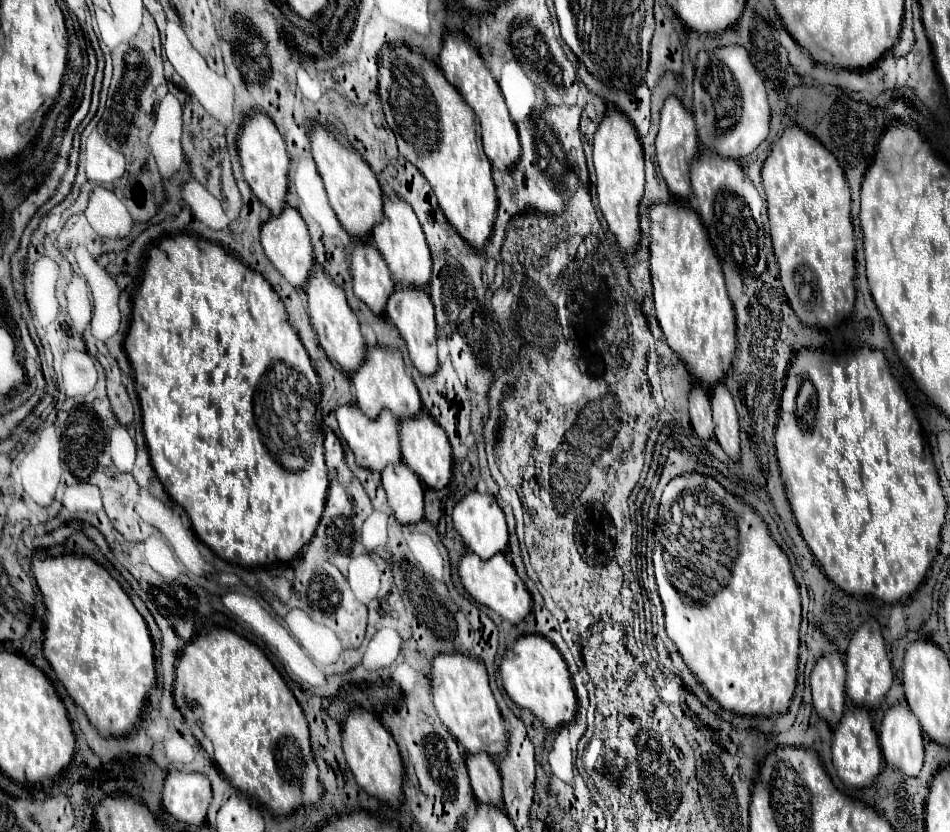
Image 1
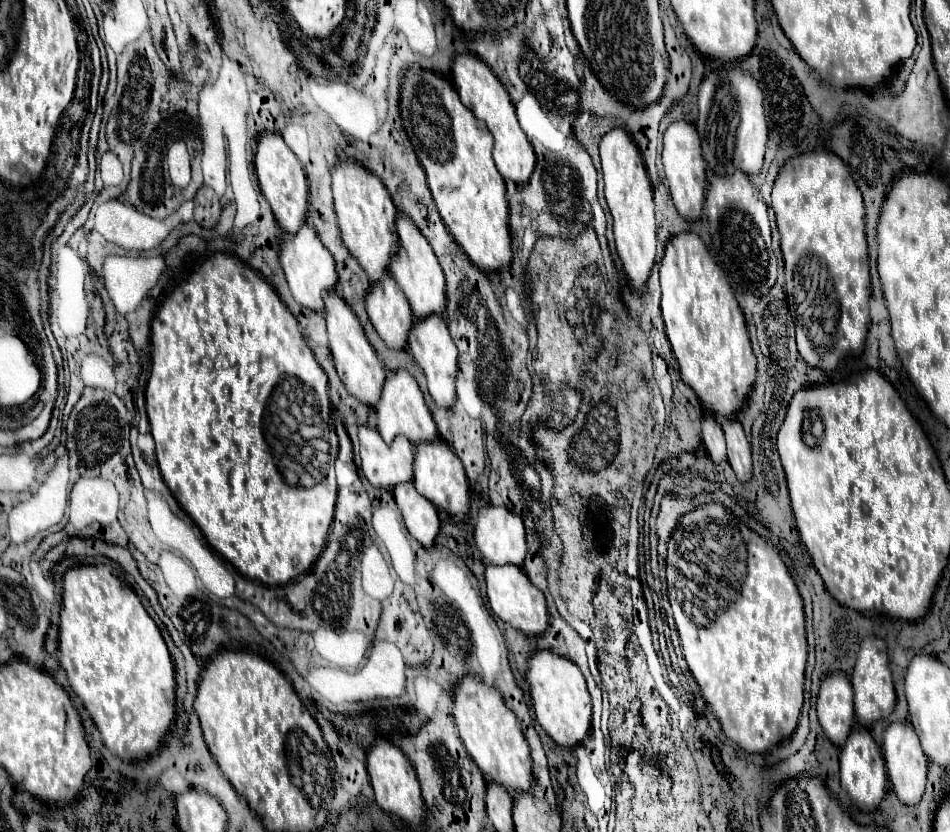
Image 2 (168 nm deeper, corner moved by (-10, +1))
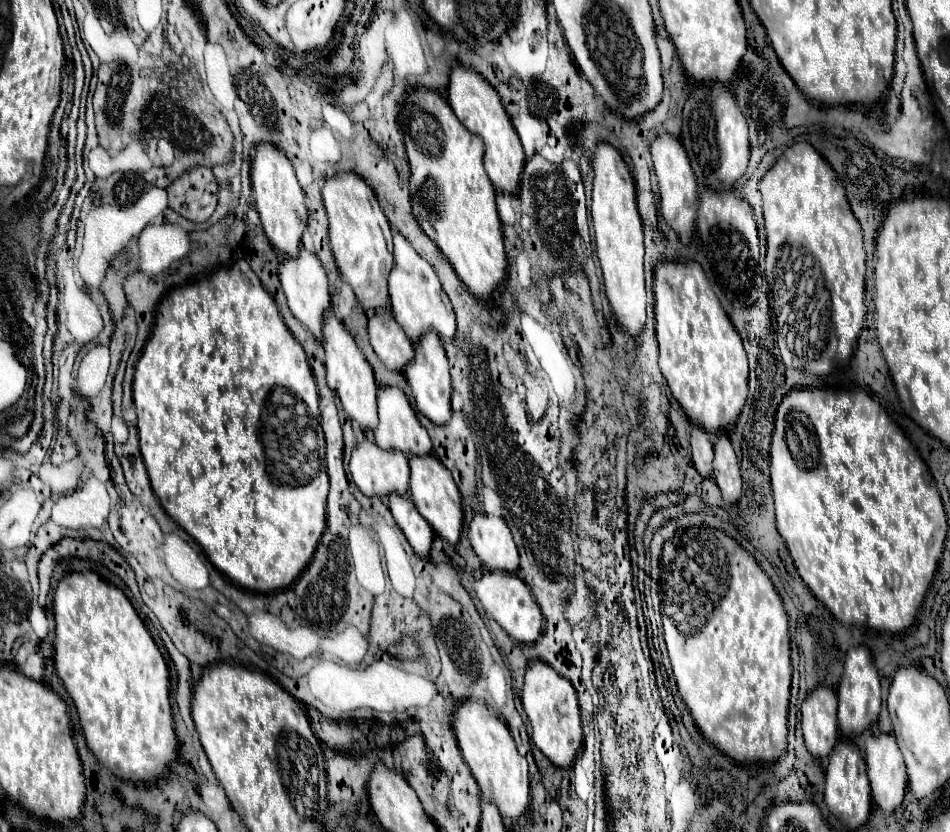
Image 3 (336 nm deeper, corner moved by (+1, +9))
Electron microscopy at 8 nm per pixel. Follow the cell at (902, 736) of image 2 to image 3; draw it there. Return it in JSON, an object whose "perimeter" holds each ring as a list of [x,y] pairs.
{"perimeter":[[[876,735],[866,741],[866,767],[872,801],[884,813],[894,813],[906,793],[906,767],[894,735]]]}

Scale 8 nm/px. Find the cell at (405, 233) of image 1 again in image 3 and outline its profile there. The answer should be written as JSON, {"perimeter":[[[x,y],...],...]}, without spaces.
{"perimeter":[[[394,233],[394,267],[388,275],[388,291],[392,297],[392,315],[412,343],[420,341],[430,329],[436,331],[442,341],[452,341],[456,337],[454,311],[432,265],[424,261],[400,233]]]}

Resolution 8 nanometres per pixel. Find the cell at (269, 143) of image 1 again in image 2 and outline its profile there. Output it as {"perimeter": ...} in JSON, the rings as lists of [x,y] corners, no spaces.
{"perimeter":[[[265,131],[259,137],[257,153],[255,153],[255,173],[261,185],[265,199],[269,201],[273,215],[283,231],[295,233],[307,215],[307,179],[297,155],[289,149],[279,133]]]}

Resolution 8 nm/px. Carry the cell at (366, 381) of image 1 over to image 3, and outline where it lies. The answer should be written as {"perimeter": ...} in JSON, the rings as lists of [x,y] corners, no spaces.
{"perimeter":[[[398,387],[380,389],[380,393],[378,393],[378,417],[380,417],[380,423],[374,429],[374,441],[376,441],[376,445],[380,445],[380,449],[400,451],[406,457],[412,457],[412,455],[422,457],[422,455],[432,453],[432,441],[430,441],[426,429],[420,425],[414,409],[408,403],[408,397]]]}

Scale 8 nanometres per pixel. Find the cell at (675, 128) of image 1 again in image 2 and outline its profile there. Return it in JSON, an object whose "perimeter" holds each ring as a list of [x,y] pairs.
{"perimeter":[[[673,121],[663,137],[663,167],[665,175],[669,181],[669,191],[673,197],[673,203],[677,211],[685,219],[699,219],[703,211],[703,199],[705,199],[705,185],[707,185],[707,175],[705,175],[705,161],[699,145],[699,135],[695,133],[695,125],[687,121]]]}

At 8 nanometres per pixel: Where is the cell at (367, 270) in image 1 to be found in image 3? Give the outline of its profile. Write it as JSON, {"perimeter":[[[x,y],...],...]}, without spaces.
{"perimeter":[[[370,313],[368,315],[368,335],[370,345],[384,363],[386,369],[404,371],[414,357],[414,345],[404,335],[392,313]]]}

